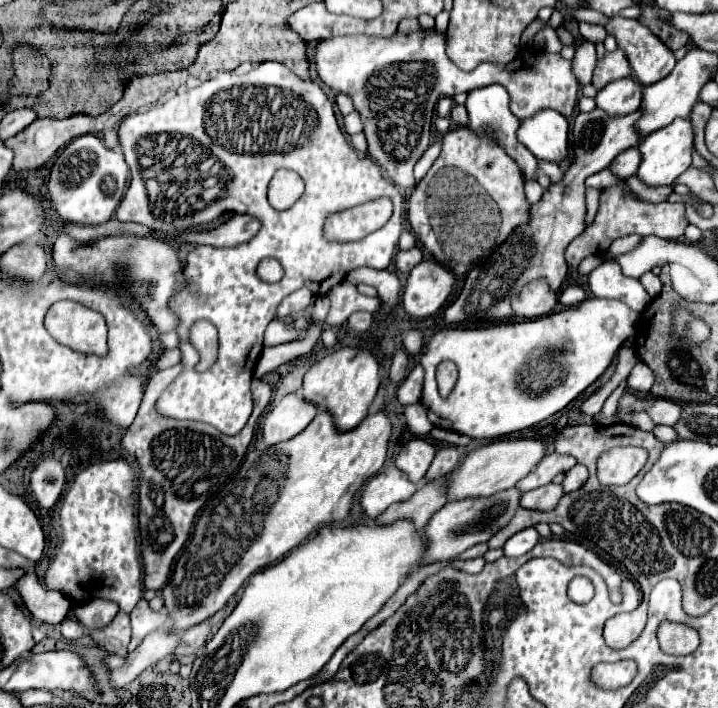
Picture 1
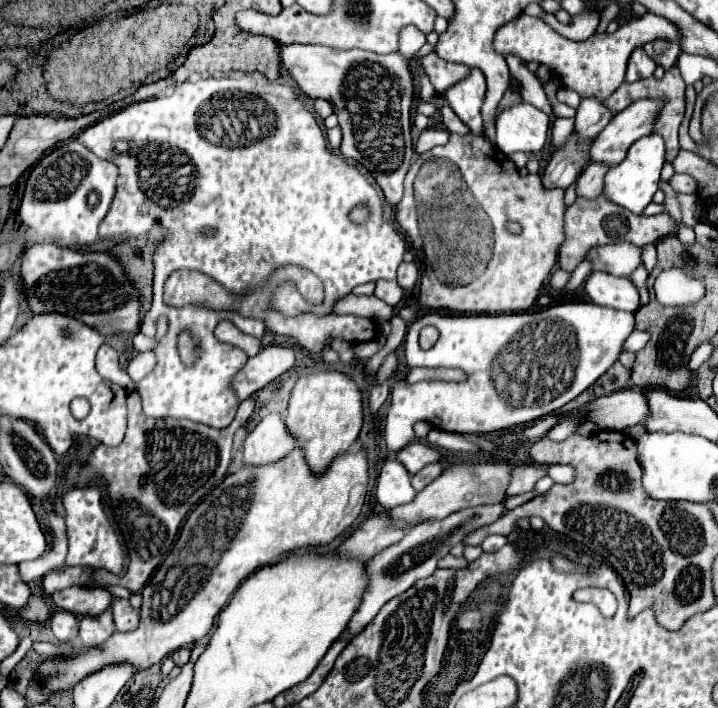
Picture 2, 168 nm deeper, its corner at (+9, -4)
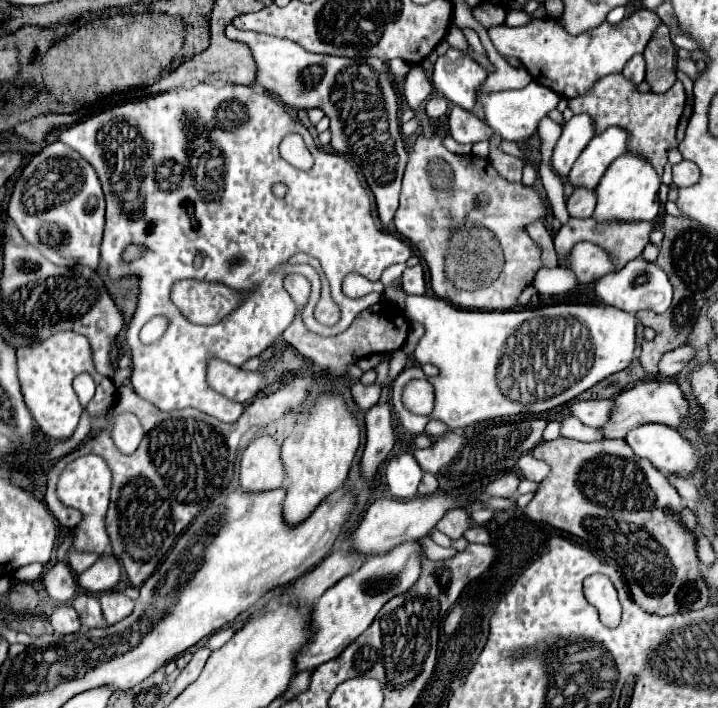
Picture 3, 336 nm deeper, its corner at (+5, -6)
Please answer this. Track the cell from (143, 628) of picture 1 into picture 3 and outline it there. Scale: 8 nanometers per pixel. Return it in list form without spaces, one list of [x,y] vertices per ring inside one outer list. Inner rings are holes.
[[[122,591],[102,593],[100,603],[102,603],[102,615],[104,615],[108,625],[124,619],[126,615],[130,615],[132,607],[134,607],[134,601],[130,597],[126,597]]]

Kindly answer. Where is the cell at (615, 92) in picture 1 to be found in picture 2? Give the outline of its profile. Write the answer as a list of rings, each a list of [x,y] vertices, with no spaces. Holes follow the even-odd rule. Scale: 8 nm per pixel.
[[[596,97],[582,99],[578,113],[574,117],[574,129],[582,139],[594,139],[610,121],[614,113]]]

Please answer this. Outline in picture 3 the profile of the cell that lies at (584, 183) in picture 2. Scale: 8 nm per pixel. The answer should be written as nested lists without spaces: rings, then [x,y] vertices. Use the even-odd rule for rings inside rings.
[[[574,189],[572,197],[568,199],[568,213],[570,213],[570,217],[586,219],[592,215],[594,205],[596,205],[596,195],[592,195],[592,191]]]

